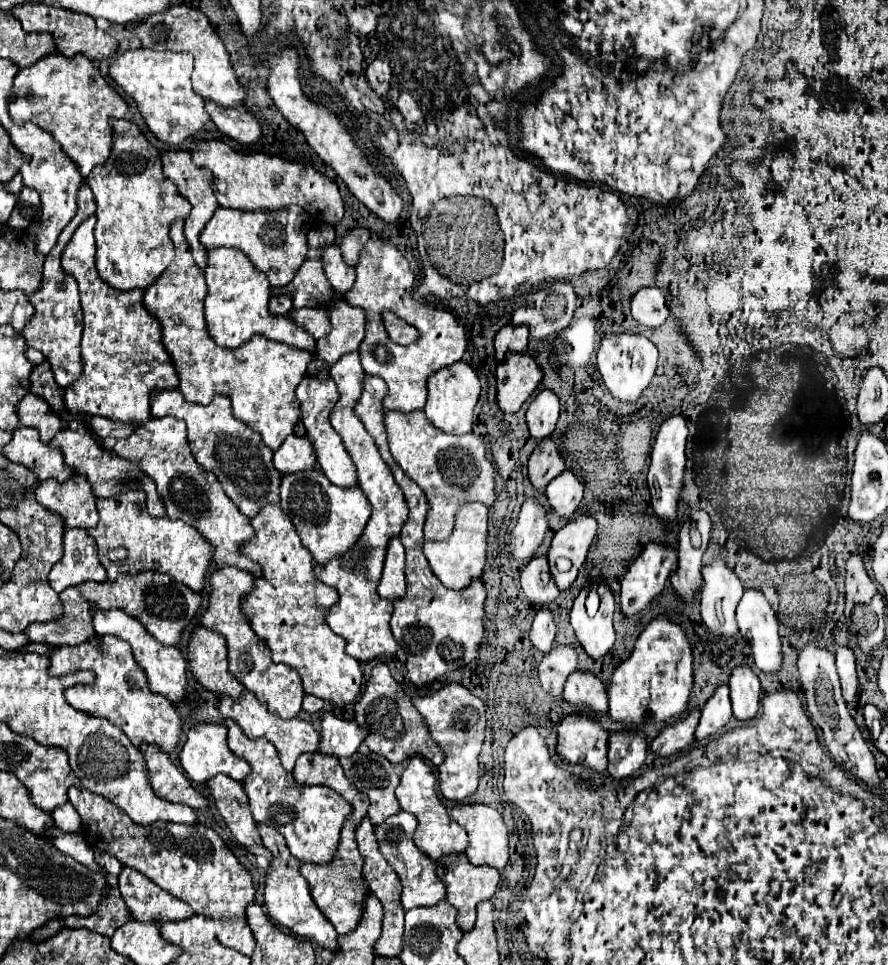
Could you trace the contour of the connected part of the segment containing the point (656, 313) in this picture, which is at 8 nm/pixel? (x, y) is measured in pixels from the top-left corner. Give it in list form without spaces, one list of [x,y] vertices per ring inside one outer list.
[[[643,287],[631,301],[631,313],[637,323],[645,327],[659,327],[669,317],[669,307],[659,287]]]

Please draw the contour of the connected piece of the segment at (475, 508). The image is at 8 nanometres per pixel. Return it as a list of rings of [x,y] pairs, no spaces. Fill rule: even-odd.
[[[467,503],[459,509],[455,529],[445,541],[427,541],[423,545],[423,553],[433,569],[433,573],[441,579],[447,589],[463,589],[469,587],[473,579],[483,575],[485,555],[487,555],[487,507],[481,503]]]

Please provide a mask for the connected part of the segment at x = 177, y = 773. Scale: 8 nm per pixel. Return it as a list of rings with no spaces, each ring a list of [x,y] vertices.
[[[139,747],[151,775],[151,785],[155,793],[167,801],[183,803],[193,809],[207,807],[207,799],[191,785],[191,781],[185,777],[185,773],[169,759],[167,753],[163,753],[159,747]]]

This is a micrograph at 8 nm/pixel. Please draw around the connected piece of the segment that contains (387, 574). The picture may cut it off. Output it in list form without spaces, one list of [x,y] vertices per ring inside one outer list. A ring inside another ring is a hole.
[[[391,539],[389,549],[387,549],[383,577],[381,577],[377,591],[383,599],[395,601],[395,599],[403,599],[405,589],[407,589],[407,583],[405,583],[405,549],[403,549],[399,539]]]

